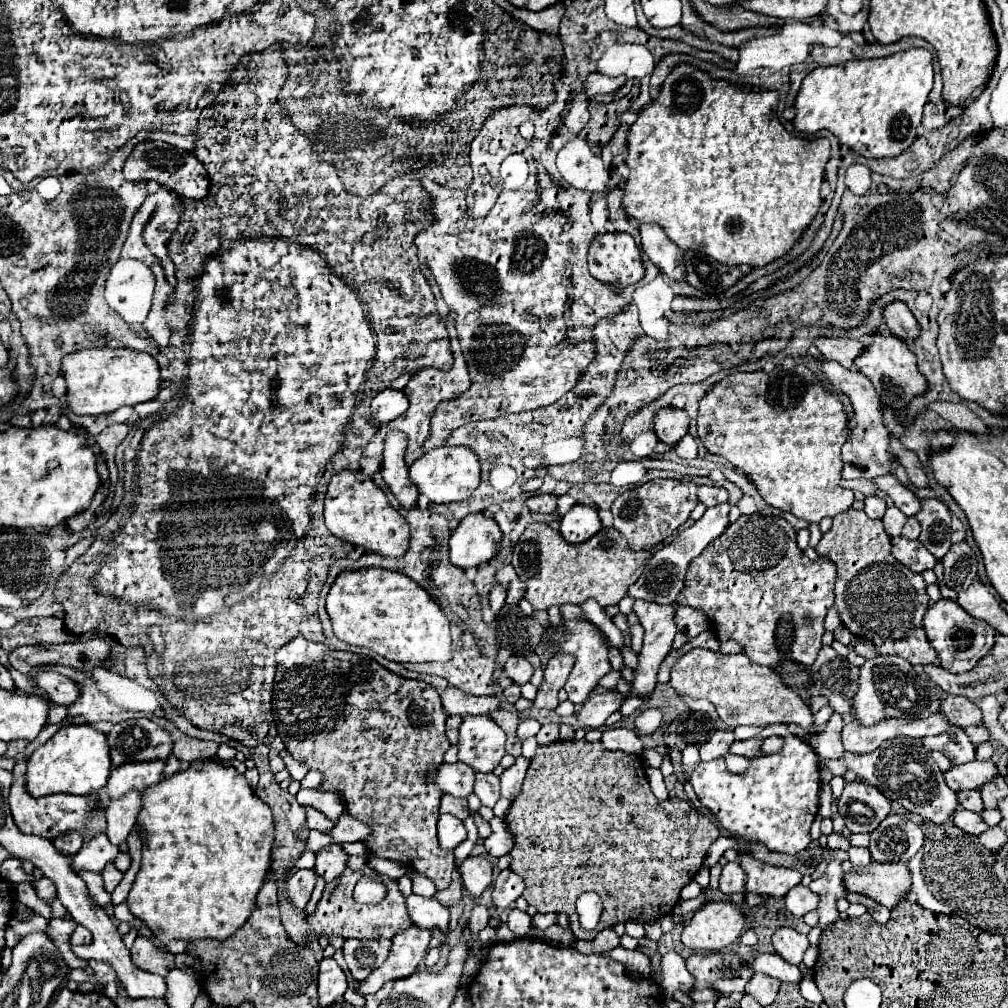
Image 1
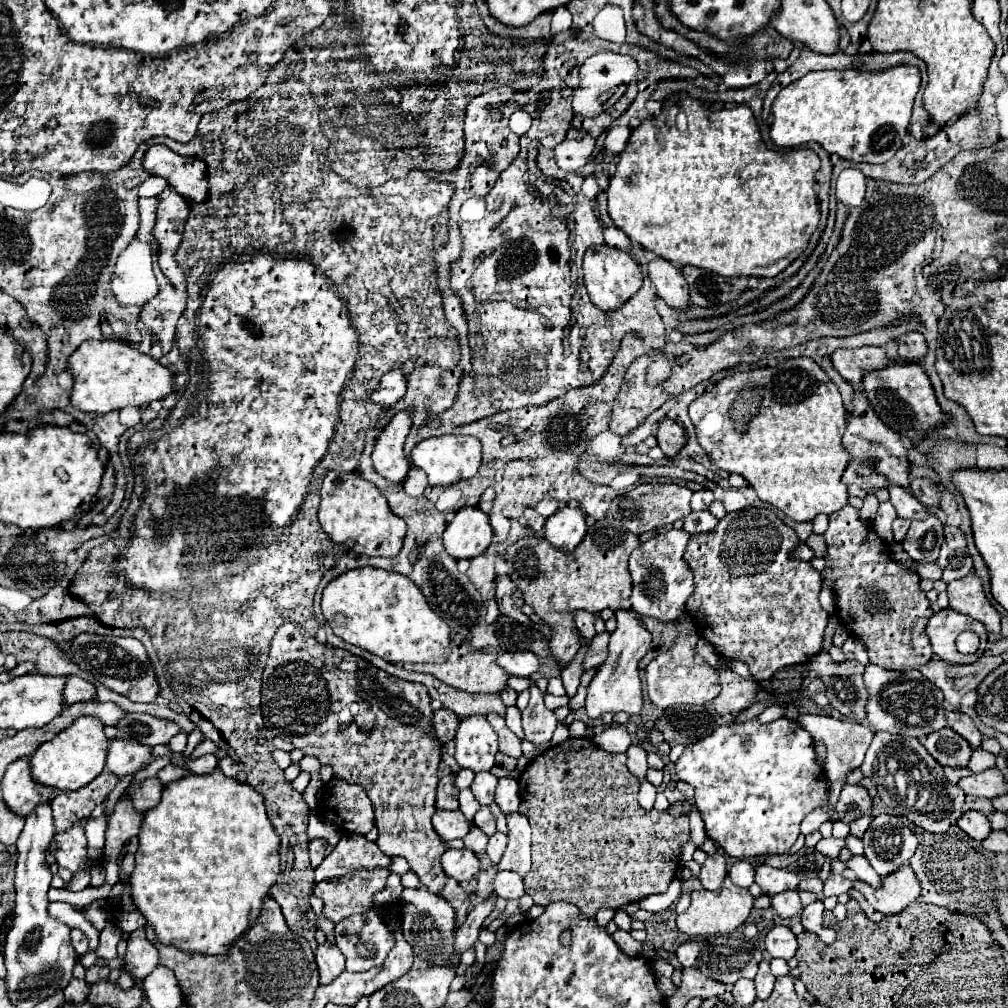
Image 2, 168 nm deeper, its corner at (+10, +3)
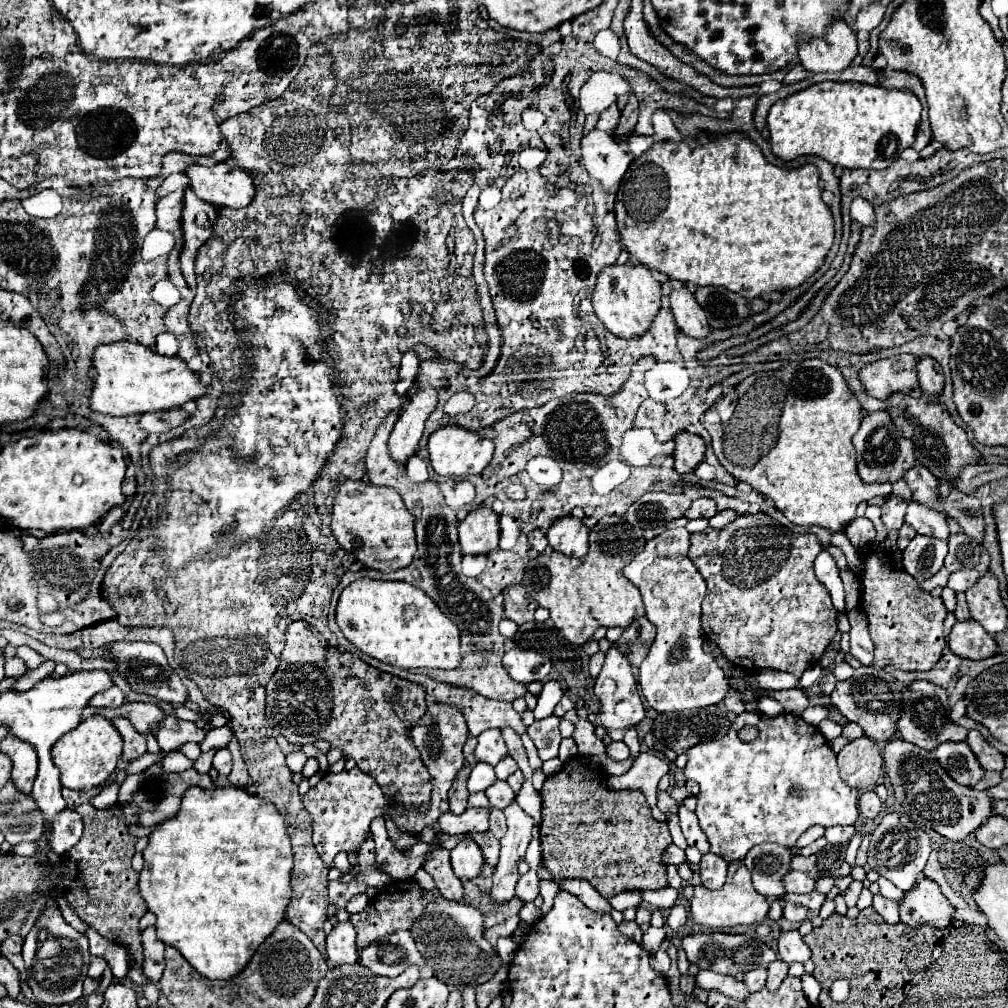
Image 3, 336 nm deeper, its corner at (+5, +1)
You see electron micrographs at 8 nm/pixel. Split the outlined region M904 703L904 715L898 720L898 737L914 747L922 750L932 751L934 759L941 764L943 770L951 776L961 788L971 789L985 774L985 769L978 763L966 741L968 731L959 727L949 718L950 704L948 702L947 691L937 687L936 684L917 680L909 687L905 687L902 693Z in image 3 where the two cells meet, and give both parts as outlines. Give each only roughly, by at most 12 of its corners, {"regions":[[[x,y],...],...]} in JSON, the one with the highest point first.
{"regions":[[[917,680],[902,693],[898,737],[932,751],[966,743],[947,691]],[[942,743],[937,763],[961,788],[985,774],[966,743]]]}

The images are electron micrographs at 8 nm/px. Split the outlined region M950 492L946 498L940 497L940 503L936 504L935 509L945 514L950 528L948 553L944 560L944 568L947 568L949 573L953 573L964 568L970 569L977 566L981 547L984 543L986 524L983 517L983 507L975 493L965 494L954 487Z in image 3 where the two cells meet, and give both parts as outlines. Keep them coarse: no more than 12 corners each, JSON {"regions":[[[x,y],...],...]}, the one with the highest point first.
{"regions":[[[952,487],[935,509],[984,543],[983,507],[975,493]],[[952,518],[944,568],[975,568],[982,545]]]}

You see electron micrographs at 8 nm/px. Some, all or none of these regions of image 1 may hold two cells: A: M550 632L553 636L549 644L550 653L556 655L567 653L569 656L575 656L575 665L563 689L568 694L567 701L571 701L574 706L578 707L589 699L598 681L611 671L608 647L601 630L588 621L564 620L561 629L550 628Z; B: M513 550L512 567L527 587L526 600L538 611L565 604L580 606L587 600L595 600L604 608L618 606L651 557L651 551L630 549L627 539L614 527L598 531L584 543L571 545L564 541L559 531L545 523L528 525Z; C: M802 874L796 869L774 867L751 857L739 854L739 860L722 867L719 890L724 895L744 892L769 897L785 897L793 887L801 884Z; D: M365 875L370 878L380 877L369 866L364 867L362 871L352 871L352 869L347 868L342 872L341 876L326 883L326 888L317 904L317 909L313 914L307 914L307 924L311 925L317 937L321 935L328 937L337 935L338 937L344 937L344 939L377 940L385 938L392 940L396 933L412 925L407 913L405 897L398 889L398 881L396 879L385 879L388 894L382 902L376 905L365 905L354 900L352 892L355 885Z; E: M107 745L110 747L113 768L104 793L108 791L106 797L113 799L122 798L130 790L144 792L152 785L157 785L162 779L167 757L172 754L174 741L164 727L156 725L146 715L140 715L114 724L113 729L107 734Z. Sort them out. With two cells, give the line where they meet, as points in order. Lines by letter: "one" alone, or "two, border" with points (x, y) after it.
A: one
B: one
C: two, border (739, 860), (738, 862), (745, 873), (744, 891)
D: one
E: two, border (166, 759), (131, 760), (113, 768)

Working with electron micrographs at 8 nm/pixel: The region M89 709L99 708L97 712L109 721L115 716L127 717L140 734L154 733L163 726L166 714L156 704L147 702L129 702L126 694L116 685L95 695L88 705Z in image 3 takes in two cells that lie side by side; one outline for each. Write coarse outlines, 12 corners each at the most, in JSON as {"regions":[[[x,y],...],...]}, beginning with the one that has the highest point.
{"regions":[[[115,685],[95,695],[88,708],[119,708],[126,694]],[[125,701],[99,708],[109,721],[127,717],[140,734],[154,733],[166,714],[156,704]]]}

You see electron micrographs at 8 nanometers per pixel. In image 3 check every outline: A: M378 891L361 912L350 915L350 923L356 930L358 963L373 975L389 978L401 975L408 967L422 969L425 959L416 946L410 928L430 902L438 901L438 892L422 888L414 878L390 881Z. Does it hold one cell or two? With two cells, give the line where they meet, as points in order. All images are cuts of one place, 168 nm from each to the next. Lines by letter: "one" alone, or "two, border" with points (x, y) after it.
A: two, border (409, 930), (397, 929), (371, 943), (359, 954)

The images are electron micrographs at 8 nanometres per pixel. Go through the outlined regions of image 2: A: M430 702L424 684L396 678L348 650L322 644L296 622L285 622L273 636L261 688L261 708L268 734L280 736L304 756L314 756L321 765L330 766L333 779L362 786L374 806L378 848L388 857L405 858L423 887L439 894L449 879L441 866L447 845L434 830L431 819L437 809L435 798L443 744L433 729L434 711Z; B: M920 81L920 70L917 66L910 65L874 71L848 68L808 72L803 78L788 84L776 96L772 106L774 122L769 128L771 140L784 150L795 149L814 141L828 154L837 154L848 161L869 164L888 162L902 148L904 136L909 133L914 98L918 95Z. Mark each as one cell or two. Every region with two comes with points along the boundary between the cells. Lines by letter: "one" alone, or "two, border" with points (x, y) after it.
A: one
B: one

